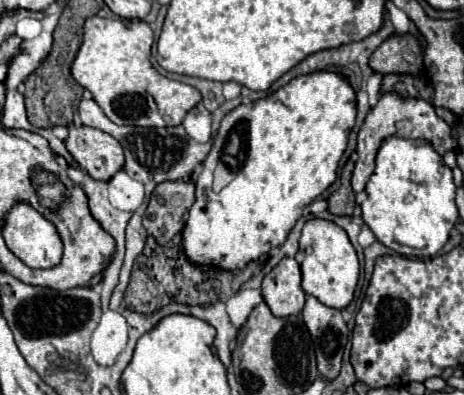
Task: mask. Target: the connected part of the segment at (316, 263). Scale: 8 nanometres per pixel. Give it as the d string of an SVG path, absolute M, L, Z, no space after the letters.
M312 218L304 224L302 236L300 236L300 252L304 254L304 260L300 264L302 268L302 290L310 296L316 296L322 304L328 304L330 308L346 308L352 298L358 284L360 264L354 246L348 240L348 234L344 228L330 220Z

